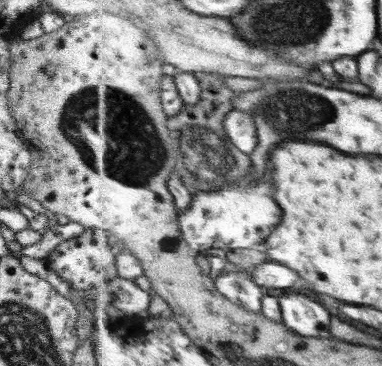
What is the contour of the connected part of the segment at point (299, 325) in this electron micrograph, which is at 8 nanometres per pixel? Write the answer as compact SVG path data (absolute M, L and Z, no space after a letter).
M285 294L280 298L283 323L300 336L329 338L331 314L319 302L303 294Z

